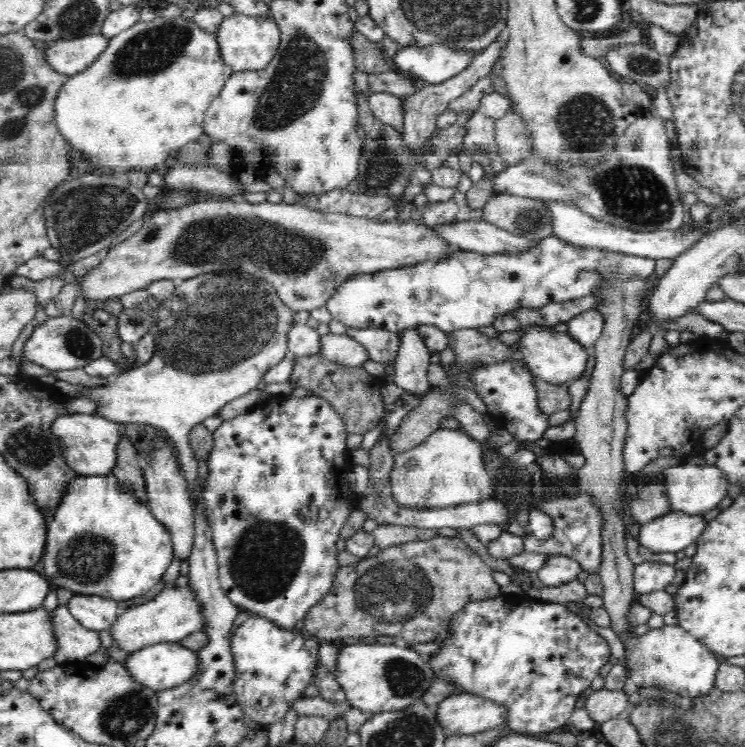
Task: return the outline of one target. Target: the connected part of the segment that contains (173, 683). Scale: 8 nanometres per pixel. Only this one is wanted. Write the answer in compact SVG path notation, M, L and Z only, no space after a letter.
M164 641L130 653L125 660L125 667L135 682L155 691L163 691L180 687L198 674L198 670L200 670L200 652L182 647L179 642Z

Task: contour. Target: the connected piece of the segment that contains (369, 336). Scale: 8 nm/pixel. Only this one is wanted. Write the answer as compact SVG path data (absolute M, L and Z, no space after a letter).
M348 327L347 335L360 341L369 351L374 362L392 364L394 367L398 348L400 348L400 334L382 330L381 328L354 328Z

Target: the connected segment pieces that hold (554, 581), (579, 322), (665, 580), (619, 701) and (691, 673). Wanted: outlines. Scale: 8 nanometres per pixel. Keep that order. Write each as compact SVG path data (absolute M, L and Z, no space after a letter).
M550 554L548 563L536 572L542 585L546 588L572 582L572 580L578 579L582 570L580 564L573 558L561 554Z
M592 308L578 313L572 320L569 320L567 333L584 347L589 347L600 338L604 326L604 313Z
M645 561L635 566L633 573L636 596L651 594L663 590L676 576L675 567L663 563Z
M600 689L594 691L586 700L585 710L596 723L625 716L631 709L630 698L625 691Z
M679 624L651 629L633 643L629 650L633 650L632 654L624 653L624 660L631 671L630 680L639 688L660 685L674 694L694 699L715 687L719 669L716 653L698 641L690 632L683 630Z

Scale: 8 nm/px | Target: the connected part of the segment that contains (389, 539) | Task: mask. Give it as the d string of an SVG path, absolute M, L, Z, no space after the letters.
M379 524L372 532L375 545L380 549L398 546L417 540L428 540L438 536L438 529L402 526L394 524Z

